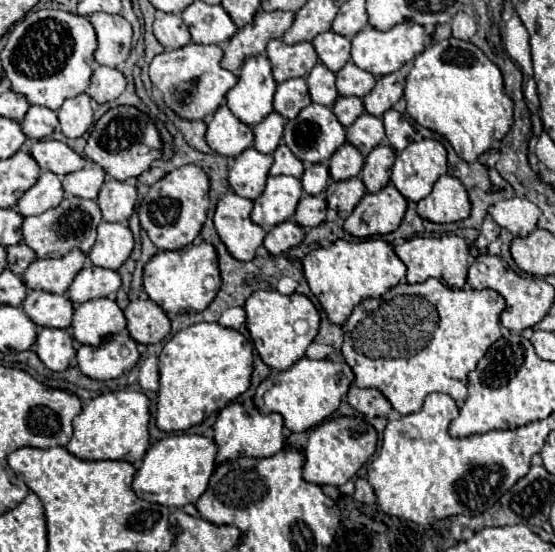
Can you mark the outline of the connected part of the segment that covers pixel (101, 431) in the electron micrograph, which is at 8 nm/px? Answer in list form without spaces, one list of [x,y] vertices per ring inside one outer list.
[[[118,390],[96,396],[74,418],[74,434],[68,450],[82,460],[126,460],[138,466],[150,448],[150,400],[144,392]]]

